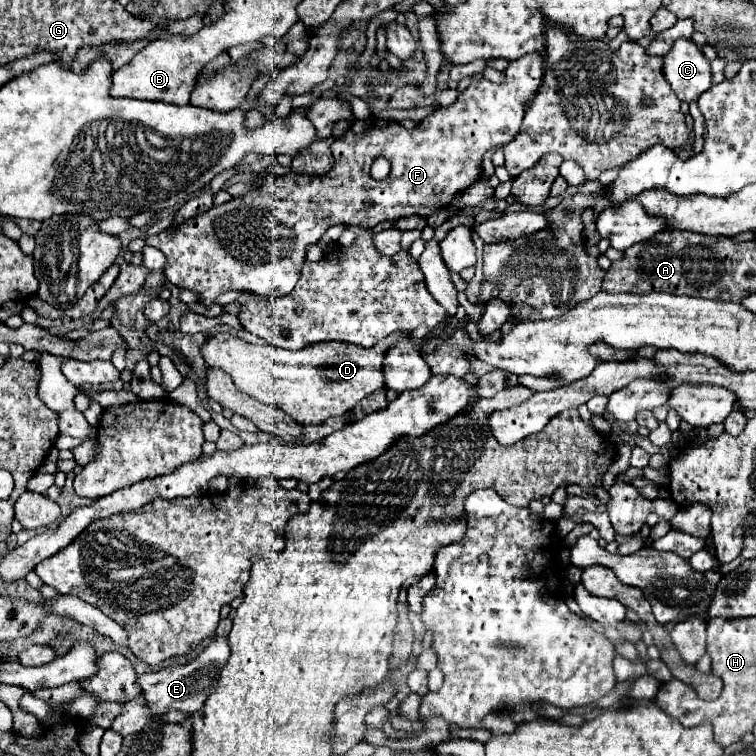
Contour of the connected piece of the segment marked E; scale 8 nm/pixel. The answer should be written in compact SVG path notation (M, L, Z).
M214 637L210 647L206 647L194 661L178 667L168 667L158 673L140 675L136 685L140 687L140 695L144 697L146 707L154 715L168 713L168 711L196 713L198 707L202 707L204 701L214 693L214 687L218 687L218 671L224 667L228 655L230 655L230 647L226 643L226 637Z

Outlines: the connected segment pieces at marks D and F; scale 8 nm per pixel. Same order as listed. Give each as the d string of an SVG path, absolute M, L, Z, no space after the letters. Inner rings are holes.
M218 333L200 347L200 355L208 367L228 373L240 391L252 395L260 403L282 409L300 425L318 425L328 417L344 415L354 409L360 399L384 387L380 361L392 339L408 339L408 335L394 333L368 349L338 343L336 349L332 345L324 349L310 345L300 351L286 351L274 345L252 345L234 335Z
M526 55L526 59L516 59L504 71L506 81L496 85L492 81L474 81L466 91L462 91L454 105L440 107L428 117L424 117L414 129L402 127L398 121L384 117L366 117L356 119L350 129L334 139L330 145L334 155L334 167L324 175L300 175L290 173L284 177L274 177L272 173L260 171L254 177L254 189L242 197L234 197L224 205L214 205L206 213L200 213L182 223L172 223L172 227L160 231L158 235L146 237L146 245L160 249L166 255L164 275L176 285L190 289L198 295L198 303L212 307L216 299L226 291L250 291L264 297L284 297L288 295L302 273L306 261L308 245L318 243L324 231L332 225L360 225L372 229L382 221L396 221L408 215L430 217L434 211L450 205L452 197L466 191L482 175L482 159L490 149L504 147L514 141L520 133L524 119L524 107L530 97L538 91L544 75L544 59L538 55ZM376 157L386 157L392 165L392 171L386 179L376 181L370 177L370 165ZM364 199L374 199L372 207L364 205Z

